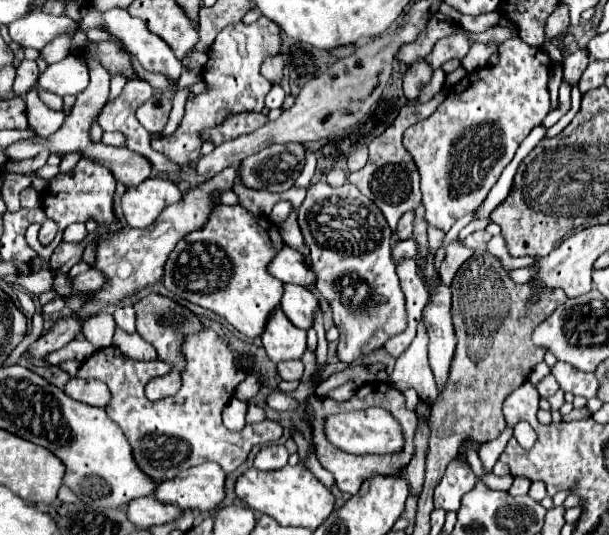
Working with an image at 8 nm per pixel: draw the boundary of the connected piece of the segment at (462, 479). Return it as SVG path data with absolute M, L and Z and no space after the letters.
M472 440L470 444L462 444L458 450L458 456L448 464L446 474L434 488L434 508L442 510L458 510L460 508L460 498L474 488L478 482L476 474L472 472L470 464L466 462L466 452L470 448L480 450L482 442Z

